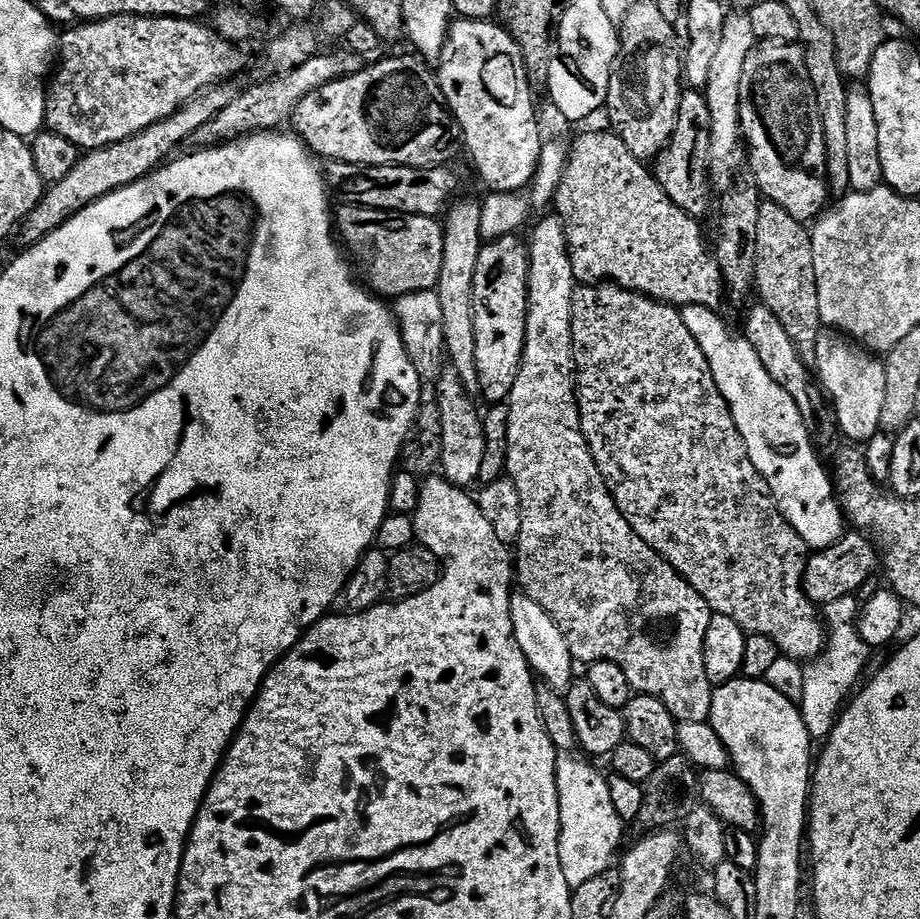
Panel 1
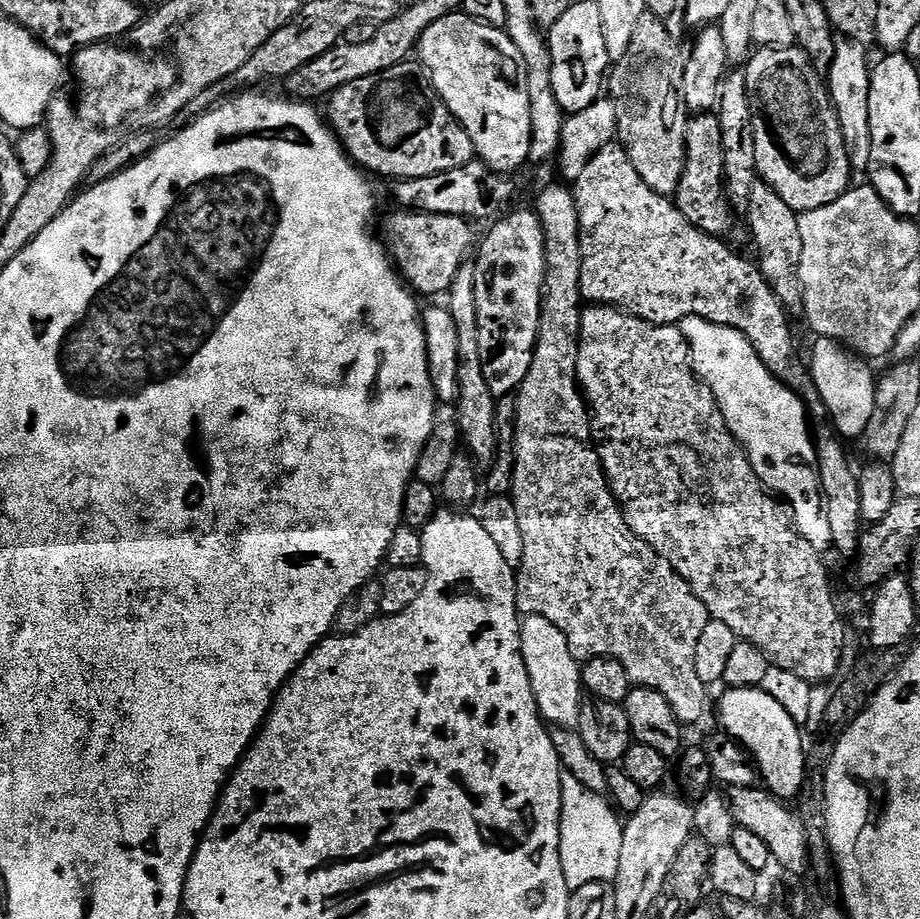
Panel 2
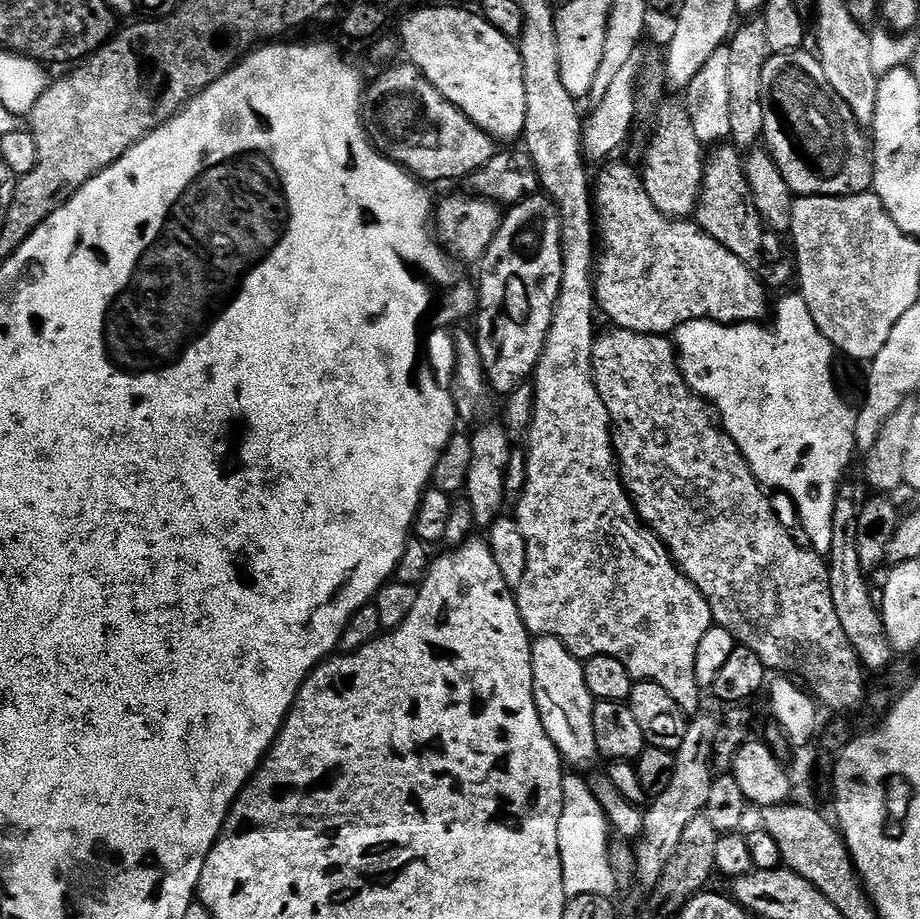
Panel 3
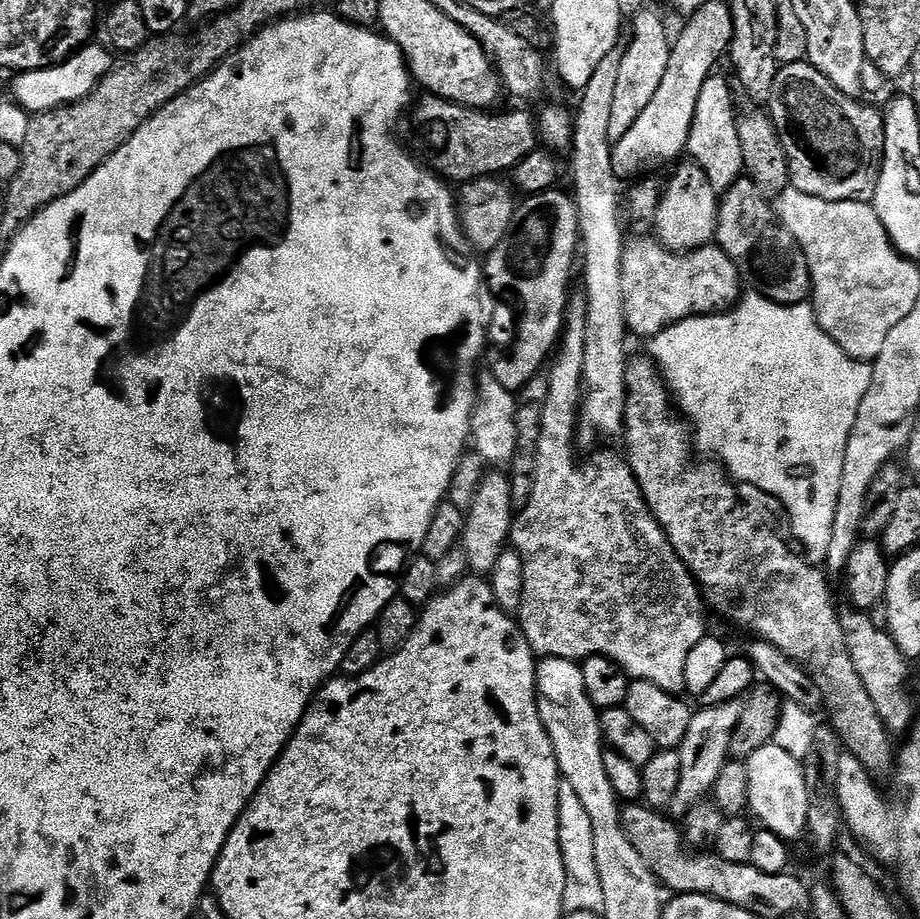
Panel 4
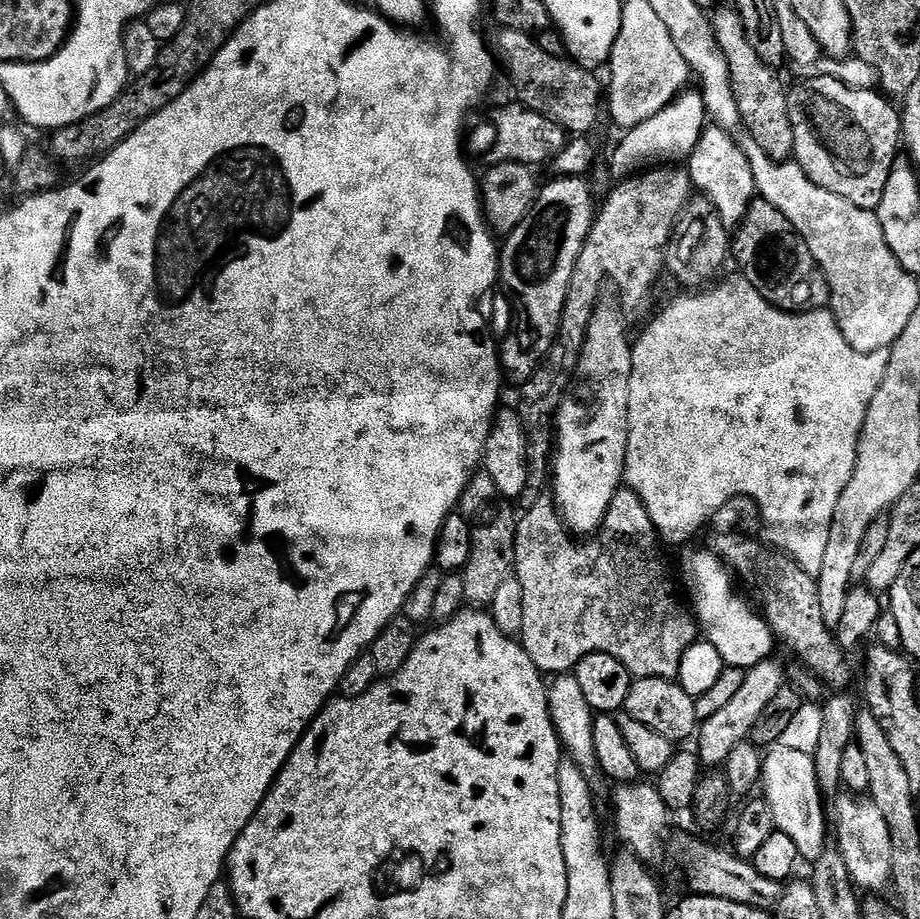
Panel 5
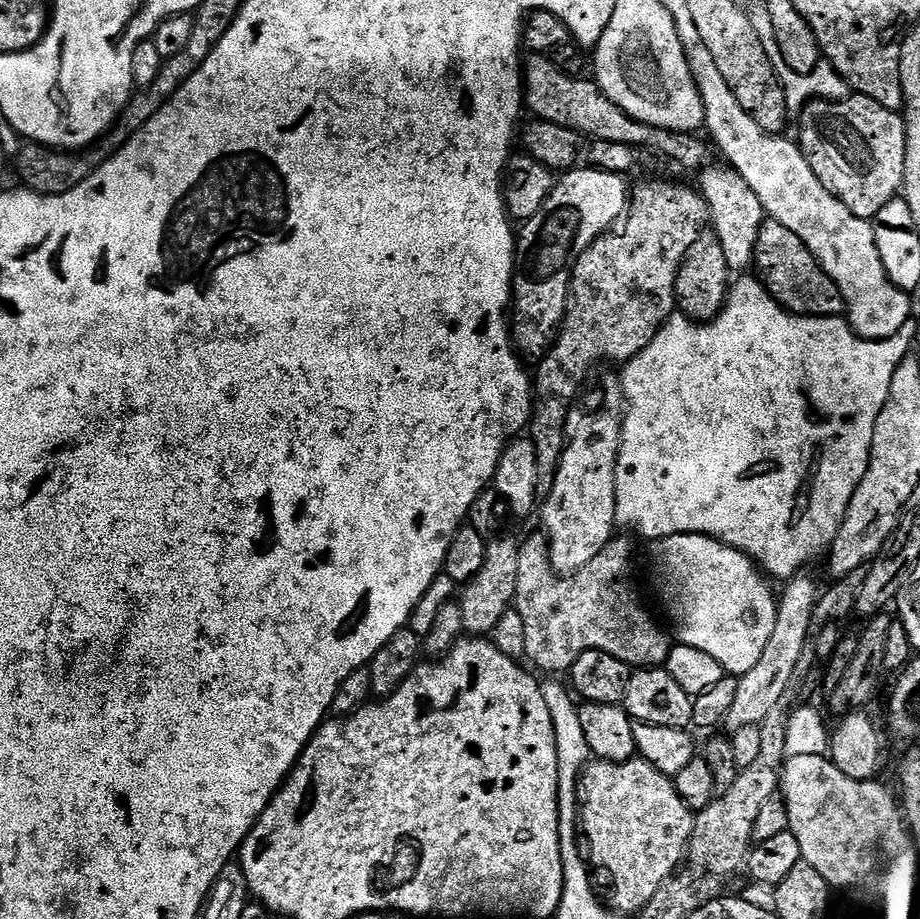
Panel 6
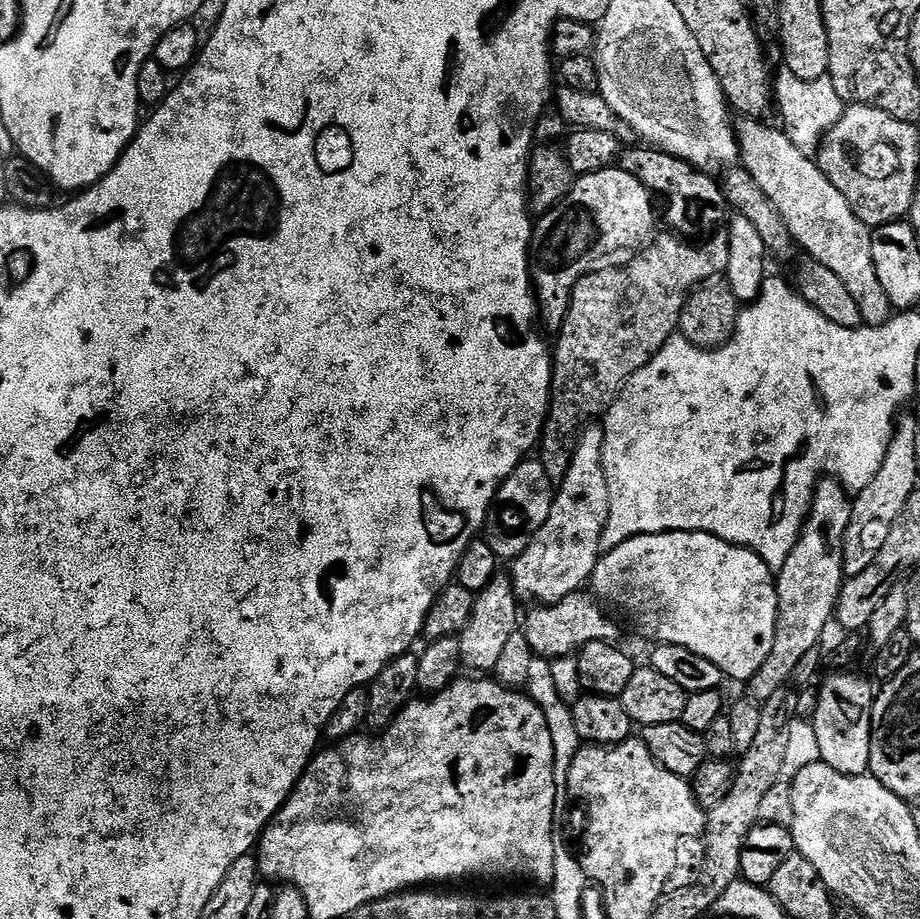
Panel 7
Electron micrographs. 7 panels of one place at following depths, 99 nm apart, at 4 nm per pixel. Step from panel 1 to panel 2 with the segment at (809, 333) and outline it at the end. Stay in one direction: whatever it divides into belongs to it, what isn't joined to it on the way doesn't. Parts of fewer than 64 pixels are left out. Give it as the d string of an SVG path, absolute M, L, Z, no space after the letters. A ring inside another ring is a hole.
M757 182L750 192L746 213L748 228L756 239L756 252L760 255L758 267L766 282L778 294L784 307L789 310L800 310L804 307L804 291L800 288L800 259L802 258L802 230L800 217L770 185Z

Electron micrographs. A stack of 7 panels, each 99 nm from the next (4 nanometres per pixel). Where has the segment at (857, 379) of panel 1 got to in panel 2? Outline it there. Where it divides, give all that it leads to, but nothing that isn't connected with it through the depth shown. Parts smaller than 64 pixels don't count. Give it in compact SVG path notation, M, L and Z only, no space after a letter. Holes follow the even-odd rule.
M821 336L815 342L817 344L812 348L812 364L810 360L812 380L828 408L835 431L844 438L863 437L864 431L870 426L870 418L874 418L878 383L877 377L872 377L872 372L868 369L869 361L861 358L851 348L845 348L838 340Z

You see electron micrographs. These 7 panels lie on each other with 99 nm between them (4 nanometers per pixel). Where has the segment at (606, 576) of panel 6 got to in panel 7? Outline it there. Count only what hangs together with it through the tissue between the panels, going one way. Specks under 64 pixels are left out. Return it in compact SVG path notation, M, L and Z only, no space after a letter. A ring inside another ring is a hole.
M581 590L559 600L557 604L546 604L533 607L533 612L527 613L522 624L525 638L530 642L537 657L549 662L560 659L561 656L572 656L579 653L595 640L615 641L616 624L603 612L601 601L595 595Z

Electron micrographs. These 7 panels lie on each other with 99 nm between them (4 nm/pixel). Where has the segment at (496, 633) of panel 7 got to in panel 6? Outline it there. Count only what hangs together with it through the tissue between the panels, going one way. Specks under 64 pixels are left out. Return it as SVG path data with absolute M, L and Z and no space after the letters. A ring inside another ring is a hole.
M492 538L488 540L486 560L482 570L474 574L470 583L463 585L458 596L458 603L462 610L462 626L465 633L476 638L487 637L498 626L502 614L506 614L516 603L518 590L518 554L521 541Z

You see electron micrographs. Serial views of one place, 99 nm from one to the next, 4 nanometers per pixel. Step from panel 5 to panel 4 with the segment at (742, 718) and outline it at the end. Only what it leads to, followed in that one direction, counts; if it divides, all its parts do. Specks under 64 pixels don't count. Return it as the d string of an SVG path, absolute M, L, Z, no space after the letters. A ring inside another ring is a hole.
M731 700L722 706L701 707L690 722L690 730L686 730L686 738L678 749L682 758L682 782L678 782L678 794L674 794L671 815L683 818L698 801L705 799L711 793L712 787L718 782L718 774L722 774L722 766L730 757L730 742L732 731L738 726L742 715L743 703Z

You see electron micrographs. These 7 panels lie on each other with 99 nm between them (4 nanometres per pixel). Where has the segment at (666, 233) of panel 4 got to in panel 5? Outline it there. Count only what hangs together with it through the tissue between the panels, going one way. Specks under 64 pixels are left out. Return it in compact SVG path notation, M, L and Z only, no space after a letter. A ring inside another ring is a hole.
M703 198L689 199L673 227L664 253L667 275L672 275L684 287L681 289L700 290L709 283L707 280L723 266L724 259L729 259L729 256L730 232L712 209L712 203Z

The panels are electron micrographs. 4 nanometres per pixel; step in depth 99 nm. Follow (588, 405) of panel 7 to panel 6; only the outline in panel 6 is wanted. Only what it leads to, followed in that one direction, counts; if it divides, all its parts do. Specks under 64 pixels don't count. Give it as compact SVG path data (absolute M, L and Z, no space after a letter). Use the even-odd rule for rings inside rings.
M648 180L645 184L631 189L630 207L619 227L599 236L577 258L568 283L564 323L552 349L544 355L543 360L539 361L537 368L540 369L534 372L530 439L538 458L537 501L542 502L548 497L550 490L554 490L554 478L564 453L566 429L570 424L568 411L571 410L580 387L587 382L592 367L602 363L603 360L623 366L634 359L639 352L646 350L646 346L650 346L652 339L660 333L660 327L677 311L678 270L689 250L696 245L697 240L701 239L700 227L703 224L705 227L708 219L708 204L695 187L687 188L684 184L671 184L668 180Z

